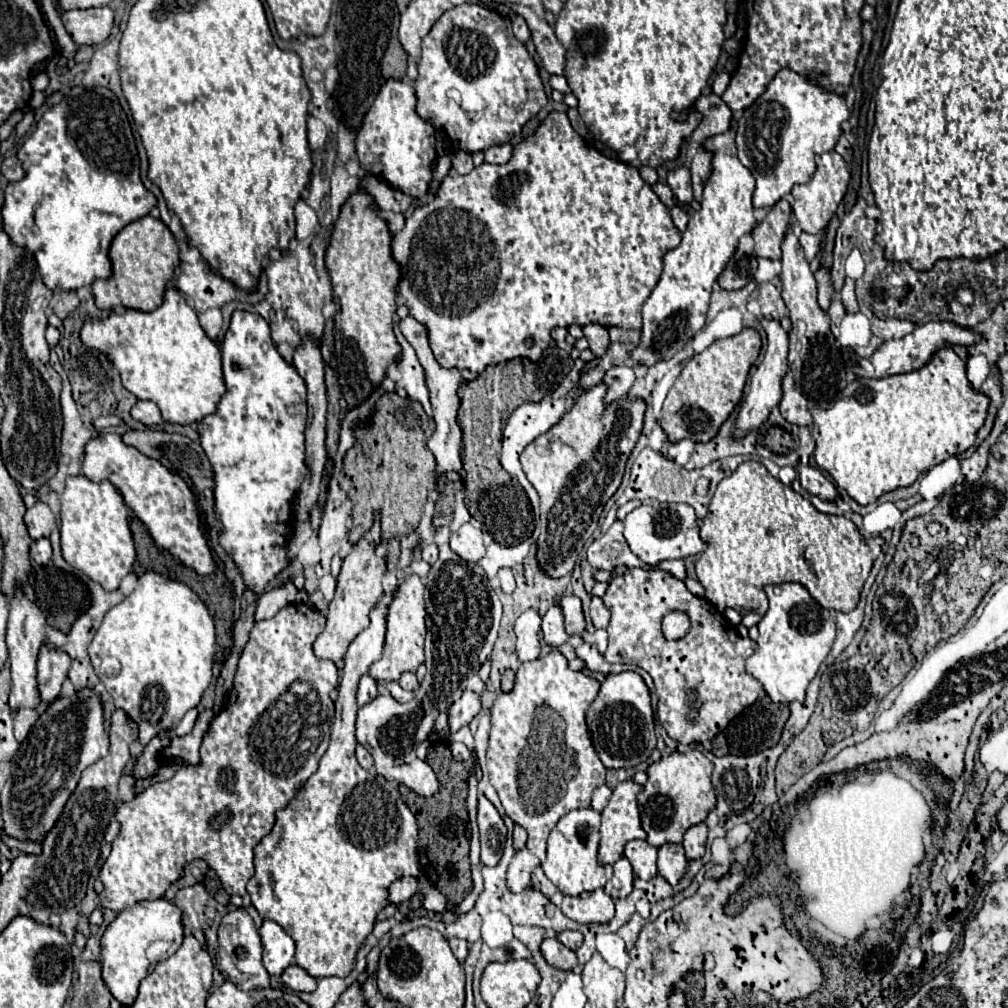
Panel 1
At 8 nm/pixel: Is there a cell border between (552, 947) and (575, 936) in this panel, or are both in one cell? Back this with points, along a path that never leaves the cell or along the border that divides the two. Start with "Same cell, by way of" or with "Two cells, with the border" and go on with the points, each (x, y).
Two cells, with the border (557, 936), (557, 939), (559, 939), (559, 941), (561, 941), (563, 945), (566, 945), (567, 947), (569, 947), (569, 949), (572, 949), (575, 952)

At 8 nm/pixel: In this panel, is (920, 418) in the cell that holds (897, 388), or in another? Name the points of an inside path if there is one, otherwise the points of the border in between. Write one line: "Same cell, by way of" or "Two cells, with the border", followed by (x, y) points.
Same cell, by way of (899, 412)

